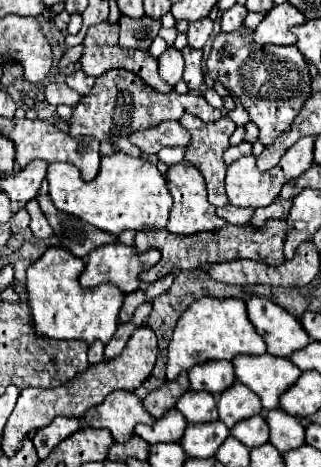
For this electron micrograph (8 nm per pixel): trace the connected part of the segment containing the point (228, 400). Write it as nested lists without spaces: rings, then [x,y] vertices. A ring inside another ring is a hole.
[[[236,382],[232,390],[224,390],[224,394],[218,396],[218,412],[220,412],[220,420],[228,428],[232,428],[236,422],[260,414],[262,406],[256,394],[252,394],[252,390]]]

